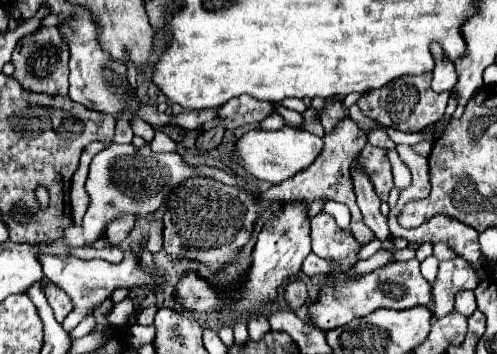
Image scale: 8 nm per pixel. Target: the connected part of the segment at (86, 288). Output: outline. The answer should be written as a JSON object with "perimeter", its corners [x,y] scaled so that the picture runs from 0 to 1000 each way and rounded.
{"perimeter":[[[256,703],[252,709],[252,726],[239,749],[227,749],[227,743],[215,743],[207,732],[183,732],[183,737],[167,737],[167,732],[155,732],[155,726],[131,726],[131,720],[78,720],[82,732],[82,760],[87,760],[87,777],[91,788],[107,794],[115,811],[123,811],[151,856],[151,873],[135,890],[135,901],[123,912],[123,924],[139,941],[159,907],[167,907],[167,895],[187,879],[199,856],[207,856],[215,839],[223,839],[227,816],[235,811],[252,811],[252,816],[268,816],[268,811],[280,811],[280,816],[328,816],[332,811],[332,794],[324,782],[316,782],[312,771],[300,771],[276,715],[268,715],[268,703]]]}

